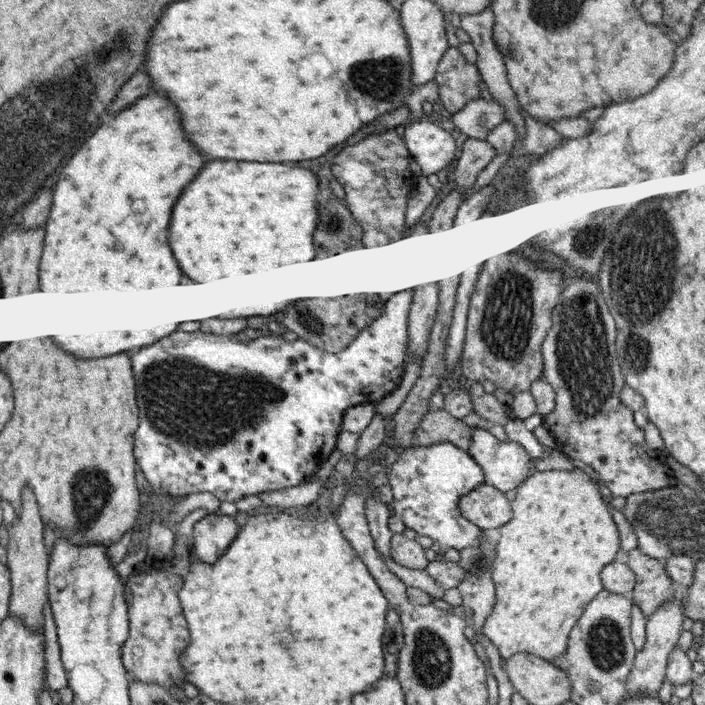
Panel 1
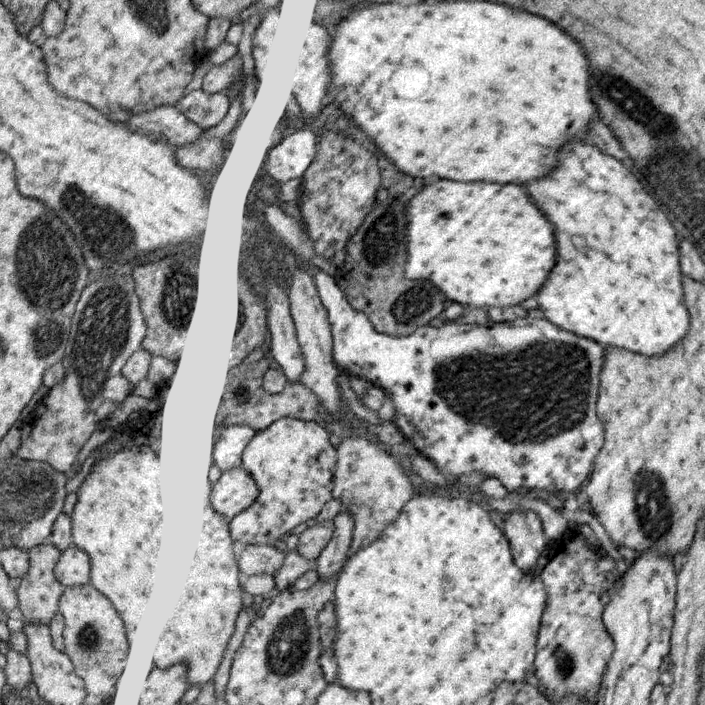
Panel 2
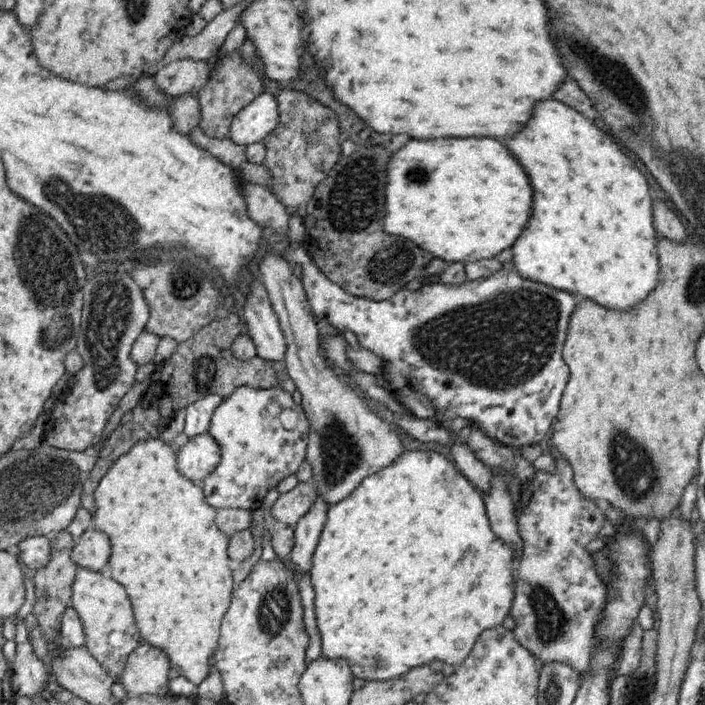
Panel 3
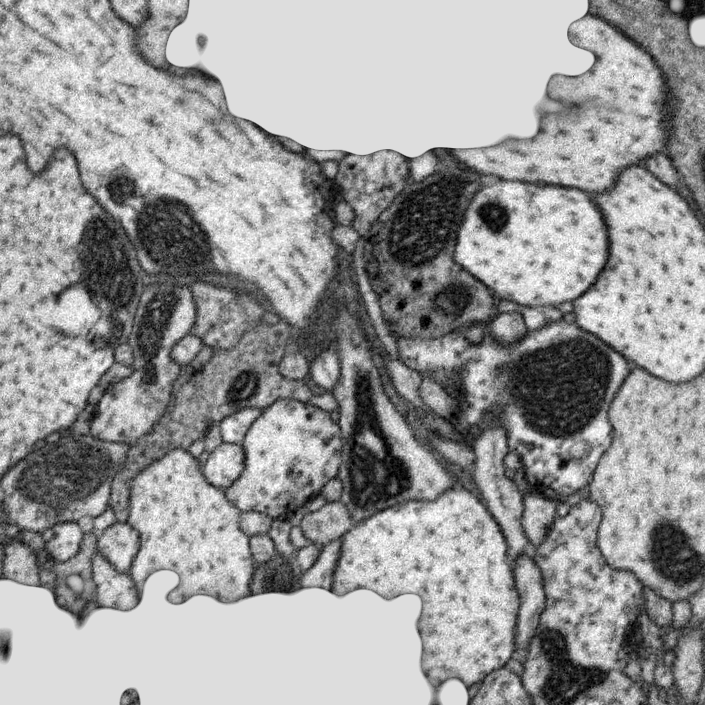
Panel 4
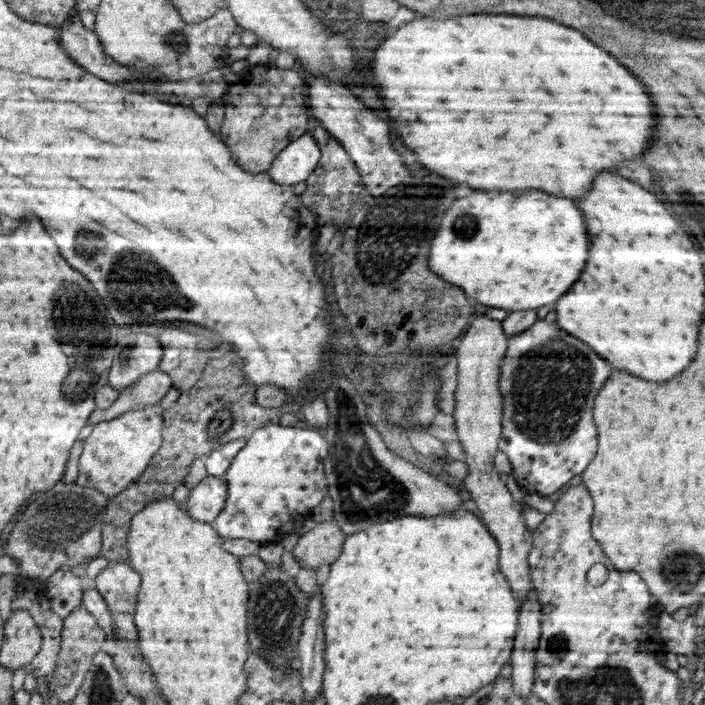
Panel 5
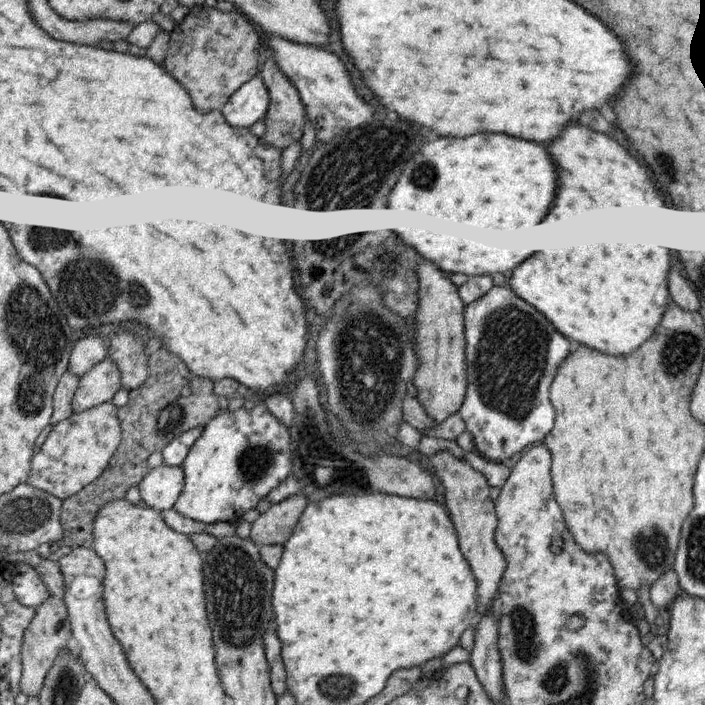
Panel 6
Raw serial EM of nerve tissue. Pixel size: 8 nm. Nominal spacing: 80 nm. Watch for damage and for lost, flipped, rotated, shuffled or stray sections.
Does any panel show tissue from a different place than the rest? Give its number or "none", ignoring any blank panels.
none

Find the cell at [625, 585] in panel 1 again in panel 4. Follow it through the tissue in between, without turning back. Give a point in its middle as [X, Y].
[118, 544]

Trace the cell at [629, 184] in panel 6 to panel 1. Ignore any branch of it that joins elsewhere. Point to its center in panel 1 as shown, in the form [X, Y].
[107, 249]

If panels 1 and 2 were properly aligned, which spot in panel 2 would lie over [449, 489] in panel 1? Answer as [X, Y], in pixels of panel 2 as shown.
[278, 470]

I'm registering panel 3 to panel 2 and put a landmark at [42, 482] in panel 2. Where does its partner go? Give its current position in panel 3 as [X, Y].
[62, 471]

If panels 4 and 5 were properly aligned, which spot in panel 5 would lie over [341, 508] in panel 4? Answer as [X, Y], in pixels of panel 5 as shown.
[332, 530]

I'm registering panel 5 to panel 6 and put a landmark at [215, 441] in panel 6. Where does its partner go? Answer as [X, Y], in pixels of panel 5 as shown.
[259, 455]

